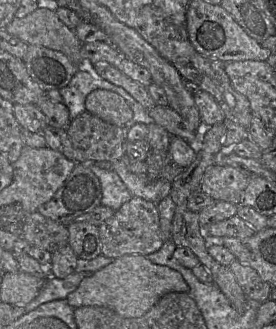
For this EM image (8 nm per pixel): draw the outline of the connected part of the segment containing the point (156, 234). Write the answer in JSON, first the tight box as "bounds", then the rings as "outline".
{"bounds":[98,197,165,259],"outline":[[[132,197],[114,214],[98,225],[101,240],[101,255],[112,259],[124,255],[143,255],[157,252],[165,240],[160,229],[160,218],[157,205],[139,197]]]}

